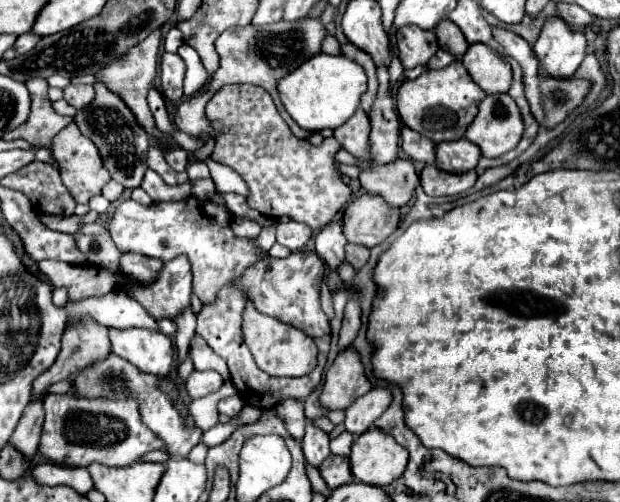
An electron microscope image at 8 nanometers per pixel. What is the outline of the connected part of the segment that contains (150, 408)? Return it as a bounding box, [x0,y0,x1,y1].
[69,354,203,458]

